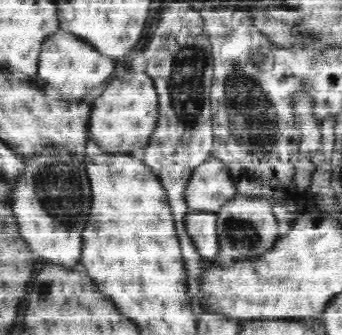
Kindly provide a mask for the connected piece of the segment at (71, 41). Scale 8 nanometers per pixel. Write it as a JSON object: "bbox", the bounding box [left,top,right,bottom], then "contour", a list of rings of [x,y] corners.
{"bbox":[36,30,119,102],"contour":[[[58,30],[42,44],[36,76],[44,80],[48,92],[68,102],[70,99],[82,101],[82,97],[88,97],[92,91],[97,94],[96,89],[102,90],[119,71],[112,58],[98,53],[80,38]]]}

